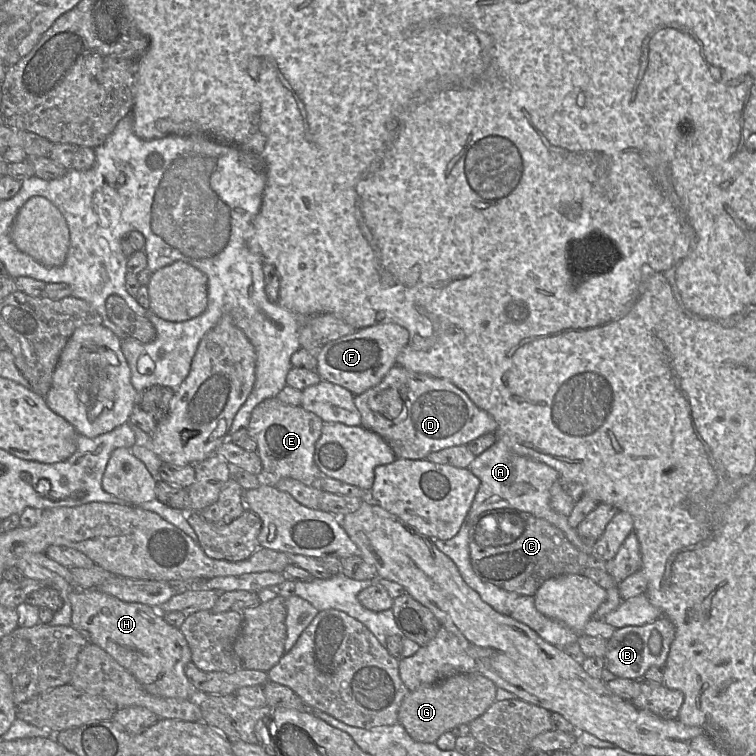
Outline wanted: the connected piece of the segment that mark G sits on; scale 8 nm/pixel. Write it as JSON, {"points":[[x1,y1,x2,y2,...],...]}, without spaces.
{"points":[[478,672,453,675,410,691,400,705,398,722,414,741,435,743,445,732,481,716,496,701,496,689,490,679]]}

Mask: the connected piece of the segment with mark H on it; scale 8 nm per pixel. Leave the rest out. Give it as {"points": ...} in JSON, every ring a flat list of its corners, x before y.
{"points":[[98,588,76,589,66,595,71,603,71,625,81,631,89,640,114,658,130,672,151,695,162,698,197,700,198,692,185,674,185,666,192,661,191,651,181,630,169,625,157,608,129,603,100,591]]}

